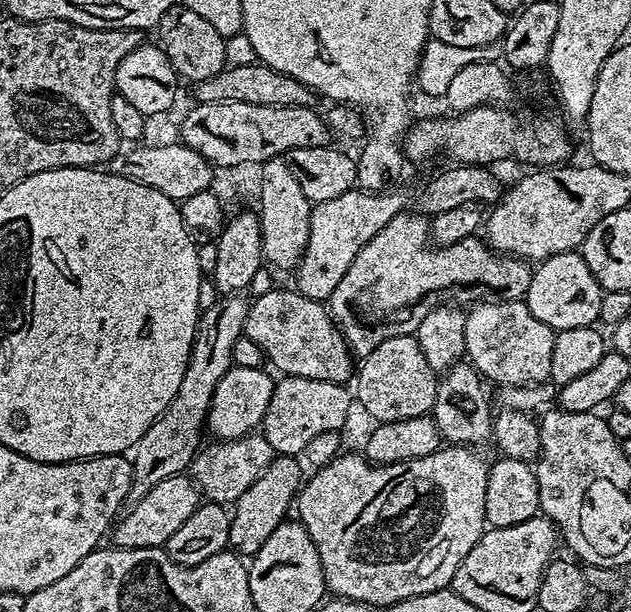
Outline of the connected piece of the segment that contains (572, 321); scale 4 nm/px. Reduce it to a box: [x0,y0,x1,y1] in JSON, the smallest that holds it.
[523,251,602,331]

